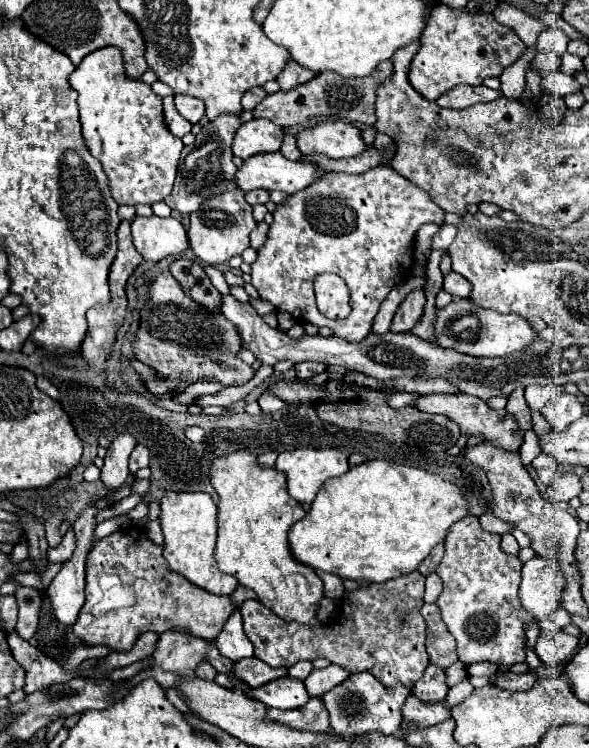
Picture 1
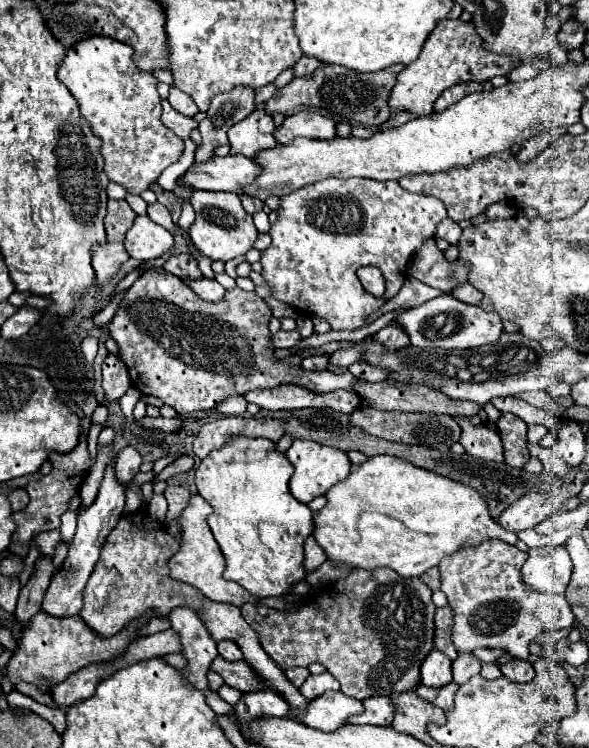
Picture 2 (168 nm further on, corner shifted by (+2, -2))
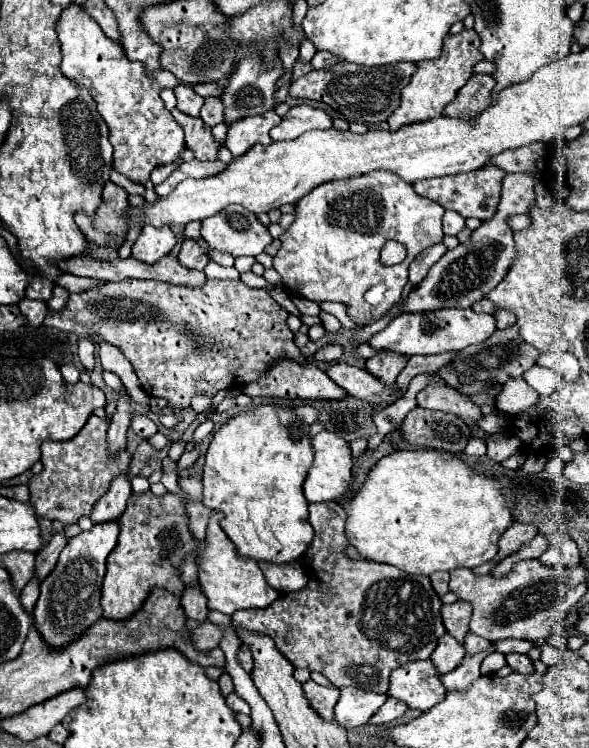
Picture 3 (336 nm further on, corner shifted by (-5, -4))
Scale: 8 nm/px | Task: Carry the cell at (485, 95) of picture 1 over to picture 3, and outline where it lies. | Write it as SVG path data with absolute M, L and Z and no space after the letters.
M474 74L474 78L468 80L468 84L462 88L462 92L458 92L444 112L454 118L470 118L470 114L478 114L478 110L486 108L494 86L496 80L488 74Z

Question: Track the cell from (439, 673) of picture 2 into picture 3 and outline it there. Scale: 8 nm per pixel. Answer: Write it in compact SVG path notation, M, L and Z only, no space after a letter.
M444 634L442 640L438 640L438 646L430 656L430 660L440 676L458 668L462 658L464 658L464 646L458 644L450 634Z

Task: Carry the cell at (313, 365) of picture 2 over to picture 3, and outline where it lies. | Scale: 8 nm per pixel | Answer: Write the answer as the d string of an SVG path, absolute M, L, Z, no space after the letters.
M326 346L314 354L314 362L334 362L342 356L342 346Z

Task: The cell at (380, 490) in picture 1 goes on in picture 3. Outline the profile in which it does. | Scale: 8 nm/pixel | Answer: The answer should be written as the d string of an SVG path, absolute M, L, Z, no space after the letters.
M396 450L380 458L346 504L346 512L346 538L362 558L426 576L436 570L476 568L494 558L498 554L498 538L514 522L510 492L502 484L472 472L458 458L444 458L436 450Z

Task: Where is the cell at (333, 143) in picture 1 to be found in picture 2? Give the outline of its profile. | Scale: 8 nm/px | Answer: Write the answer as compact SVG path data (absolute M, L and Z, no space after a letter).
M301 110L283 120L279 128L275 128L275 140L279 144L289 144L295 136L331 140L335 138L335 122L315 110Z

